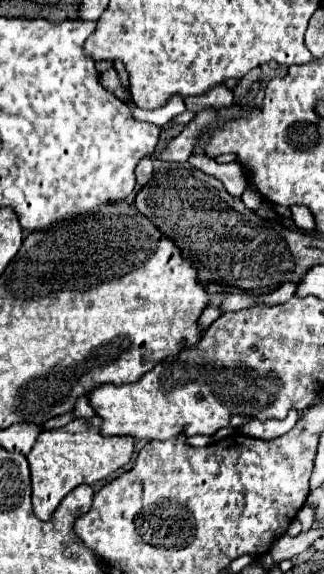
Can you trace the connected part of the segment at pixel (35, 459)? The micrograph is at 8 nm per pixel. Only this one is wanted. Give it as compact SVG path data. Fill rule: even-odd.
M81 417L67 423L61 429L43 431L33 449L27 455L31 469L31 489L33 489L33 511L41 521L49 521L61 499L73 491L77 485L93 485L117 469L125 467L133 455L131 437L103 437L99 433L101 419Z

